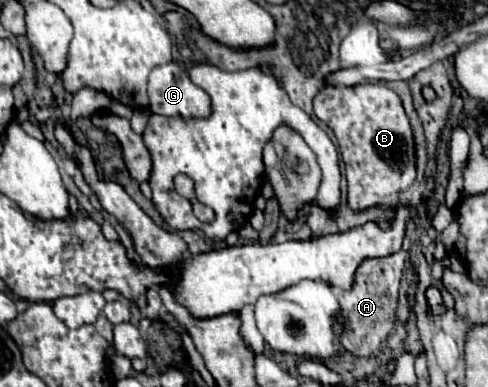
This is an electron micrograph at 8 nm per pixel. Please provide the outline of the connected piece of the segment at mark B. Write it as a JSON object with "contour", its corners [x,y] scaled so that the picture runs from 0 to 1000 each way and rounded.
{"contour":[[[787,212],[664,222],[643,253],[643,295],[693,351],[713,465],[713,537],[725,548],[799,532],[787,517],[836,491],[852,465],[852,382],[840,305],[820,248]]]}

